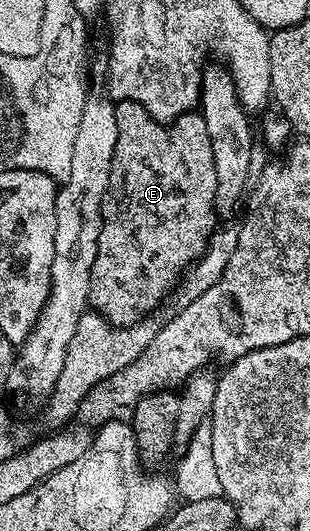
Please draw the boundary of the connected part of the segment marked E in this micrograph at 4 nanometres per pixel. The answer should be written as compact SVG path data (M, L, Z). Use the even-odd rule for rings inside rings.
M118 100L114 103L115 126L117 141L113 151L113 161L109 171L109 189L105 192L105 201L101 203L101 229L99 230L99 250L95 254L95 266L91 266L91 282L89 283L88 307L105 317L114 325L130 325L138 320L144 320L161 304L165 295L172 293L178 287L179 281L187 269L201 259L207 250L209 239L213 236L219 224L215 206L215 157L211 155L211 138L207 134L207 122L201 117L200 111L185 112L179 118L168 122L151 118L139 102Z

